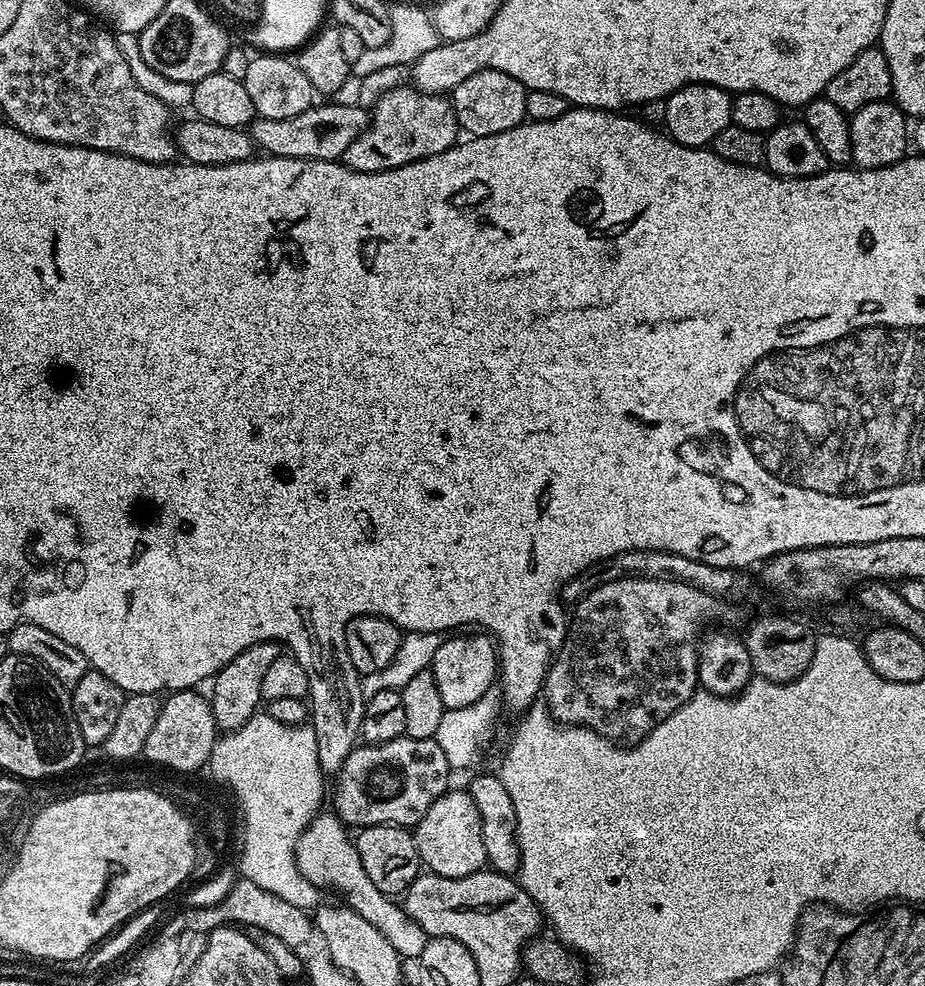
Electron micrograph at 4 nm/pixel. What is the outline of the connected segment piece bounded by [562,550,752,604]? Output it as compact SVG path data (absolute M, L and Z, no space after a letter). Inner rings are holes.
M636 550L626 551L620 555L612 556L610 559L596 564L592 568L588 568L587 571L576 576L564 585L563 599L567 603L575 603L585 593L597 588L599 585L605 584L608 581L620 580L626 576L648 576L658 577L660 579L682 580L687 584L694 585L695 588L710 593L712 596L718 596L730 602L746 597L752 586L747 577L748 574L741 569L710 566L708 563L686 558L684 555L675 555L673 552Z

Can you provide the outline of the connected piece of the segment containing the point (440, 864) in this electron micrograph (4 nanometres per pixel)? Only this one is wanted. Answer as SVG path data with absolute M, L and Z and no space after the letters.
M467 790L442 793L414 826L416 849L421 865L433 876L466 878L487 865L486 846L482 846L482 818Z

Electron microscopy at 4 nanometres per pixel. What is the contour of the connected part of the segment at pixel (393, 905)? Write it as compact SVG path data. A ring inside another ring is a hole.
M319 813L299 836L296 843L295 856L299 872L316 888L326 892L330 890L340 895L339 899L345 907L354 910L376 930L380 930L383 937L398 950L403 959L419 959L428 937L422 928L404 912L397 901L378 890L378 886L375 886L374 882L367 877L362 860L358 856L355 841L346 831L348 830L344 822L335 813Z

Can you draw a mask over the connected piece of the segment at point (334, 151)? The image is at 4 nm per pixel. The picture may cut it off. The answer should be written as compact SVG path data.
M316 102L311 108L302 110L302 114L294 114L294 118L266 118L261 116L248 125L246 131L261 153L282 158L302 158L303 160L340 160L350 150L350 142L361 136L368 129L369 109L359 108L356 104L328 104L332 102Z

